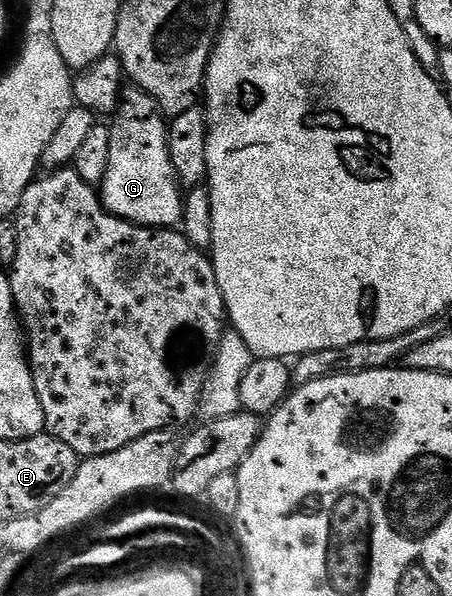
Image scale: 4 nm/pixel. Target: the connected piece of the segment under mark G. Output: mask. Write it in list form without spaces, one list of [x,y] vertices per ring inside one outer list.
[[[126,85],[121,91],[121,103],[117,105],[115,117],[112,119],[111,160],[107,163],[107,176],[99,187],[101,203],[115,216],[133,222],[136,226],[154,228],[173,228],[180,223],[181,213],[185,211],[183,187],[175,172],[175,164],[171,164],[169,151],[169,127],[166,115],[157,108],[157,101],[137,86]]]

